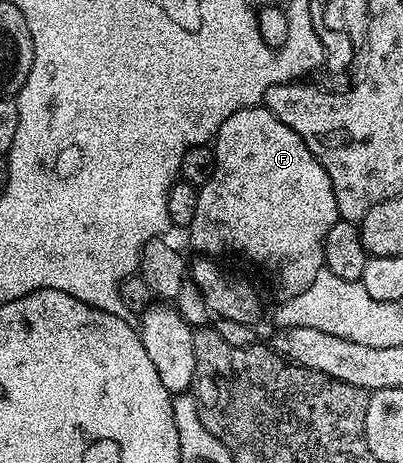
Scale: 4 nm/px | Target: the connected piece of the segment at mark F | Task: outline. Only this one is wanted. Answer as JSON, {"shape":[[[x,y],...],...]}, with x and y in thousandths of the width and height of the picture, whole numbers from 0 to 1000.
{"shape":[[[653,229],[603,233],[571,246],[571,255],[561,255],[561,263],[551,263],[551,272],[541,281],[531,317],[536,322],[531,378],[524,380],[521,393],[511,393],[511,402],[501,402],[491,410],[491,454],[481,454],[481,479],[471,479],[471,488],[462,495],[469,523],[481,533],[499,536],[506,542],[499,546],[506,549],[536,549],[526,544],[556,542],[588,544],[591,551],[608,553],[610,559],[628,562],[630,568],[648,570],[655,579],[667,579],[685,594],[685,605],[695,611],[707,641],[749,635],[749,626],[759,626],[759,618],[769,618],[769,609],[779,609],[779,600],[789,600],[789,592],[806,579],[809,505],[819,505],[819,488],[829,488],[829,479],[844,473],[844,456],[829,428],[829,402],[819,402],[819,376],[809,376],[799,350],[789,350],[789,341],[779,341],[779,333],[769,333],[759,307],[749,307],[744,292],[717,268],[692,259],[672,238]]]}

